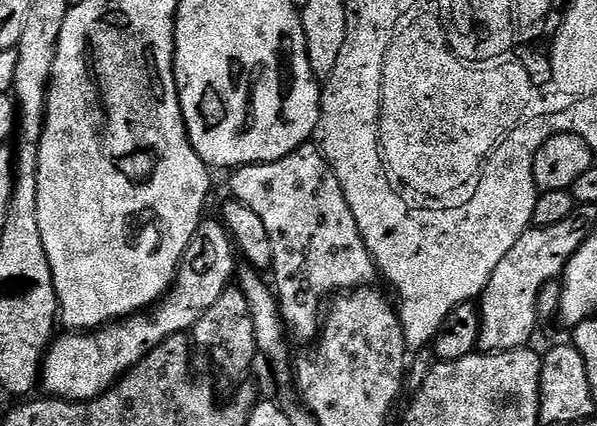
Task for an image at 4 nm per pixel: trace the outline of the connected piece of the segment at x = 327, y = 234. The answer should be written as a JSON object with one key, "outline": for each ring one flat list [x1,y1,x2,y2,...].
{"outline":[[305,144,282,160,274,160,261,166,241,166,231,171,231,197,235,199,235,201,246,204,246,208,253,210,253,212,262,219,262,224,266,227,266,233,270,235,270,244,274,248,274,260,272,261,271,273,273,275,276,274,276,282,274,278,274,289,277,298,280,299,280,311,284,317,284,325,288,327,291,337,295,339,295,341,297,338,300,342,308,342,311,338,313,341,322,329,322,306,320,310,320,298,326,297,325,299,327,299,329,296,336,296,341,292,371,287,373,283,375,283,372,281,378,278,376,259,373,258,371,252,366,248,366,244,362,240,362,232,358,232,358,220,354,220,354,212,350,212,350,204,346,204,346,192,342,192,342,184,338,184,338,176,334,176,334,172,330,168,330,164,324,159,323,153,316,148,311,150,310,147,311,145]]}

